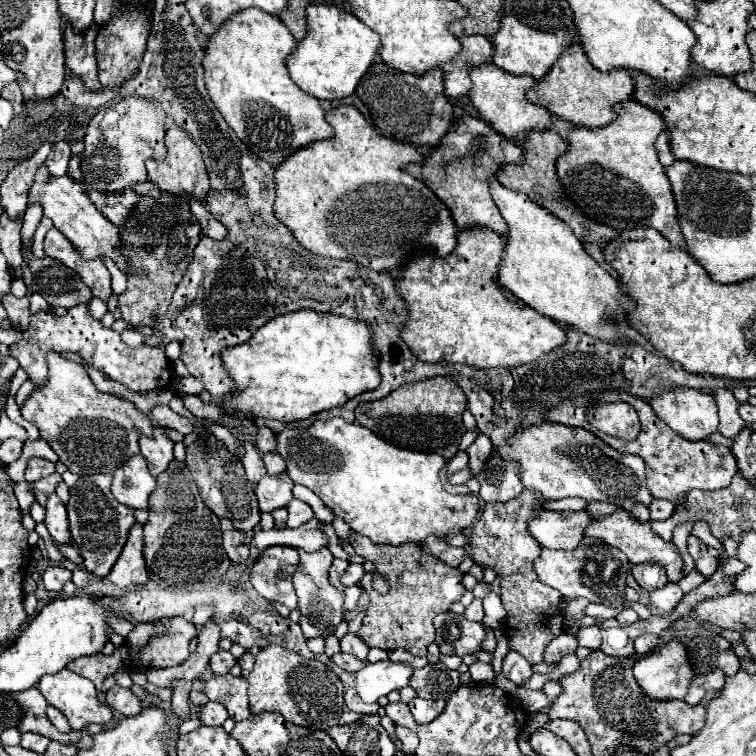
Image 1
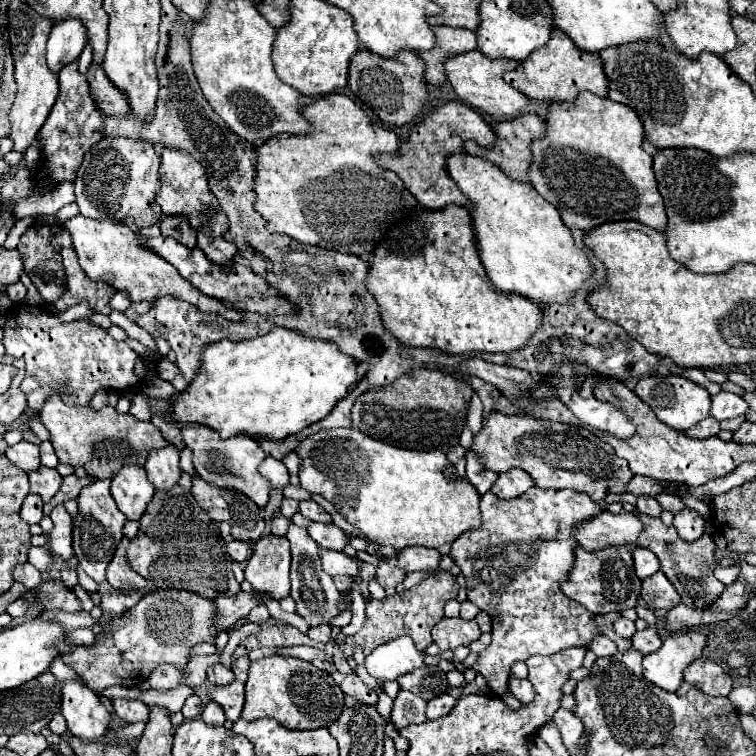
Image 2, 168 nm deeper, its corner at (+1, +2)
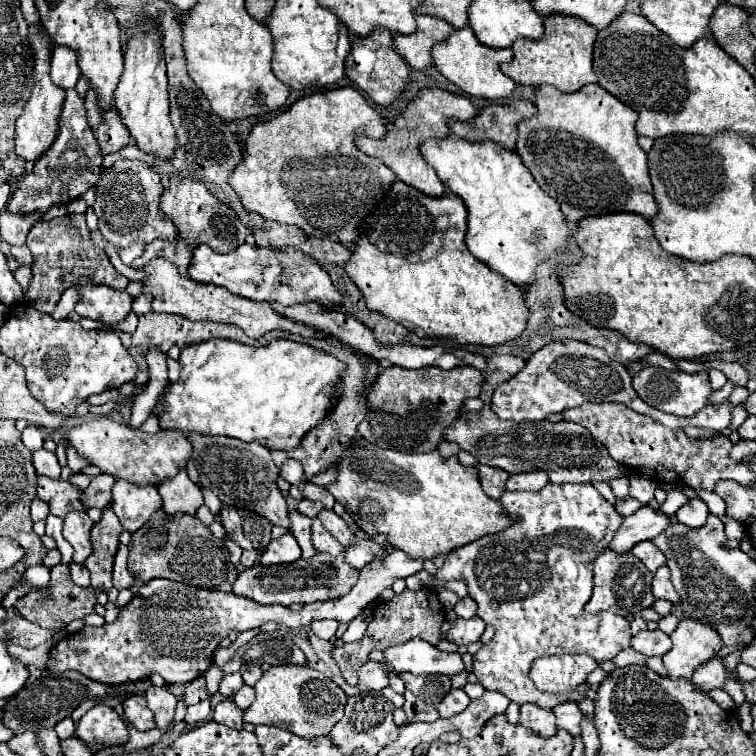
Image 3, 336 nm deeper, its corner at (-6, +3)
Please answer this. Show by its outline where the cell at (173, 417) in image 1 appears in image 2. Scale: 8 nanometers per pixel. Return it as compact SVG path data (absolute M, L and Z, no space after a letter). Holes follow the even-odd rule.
M187 425L181 429L181 433L185 437L187 447L193 453L195 471L199 477L203 477L203 481L207 481L219 489L243 493L255 505L259 505L259 509L265 509L265 505L269 501L269 485L267 485L265 477L261 477L261 473L259 473L259 465L263 463L265 453L255 439L245 437L245 435L223 439L215 429L205 427L205 425Z

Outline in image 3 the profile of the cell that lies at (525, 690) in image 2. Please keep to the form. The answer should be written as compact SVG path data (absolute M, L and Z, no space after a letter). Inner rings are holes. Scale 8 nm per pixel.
M538 704L520 706L520 724L526 724L540 736L552 736L556 732L556 718L554 718L552 710L540 708Z

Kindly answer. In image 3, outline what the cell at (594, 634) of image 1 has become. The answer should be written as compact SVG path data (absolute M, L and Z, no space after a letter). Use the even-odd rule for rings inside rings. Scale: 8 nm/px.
M626 648L618 654L618 658L614 658L616 666L628 666L628 664L644 664L644 656L638 654L634 648Z

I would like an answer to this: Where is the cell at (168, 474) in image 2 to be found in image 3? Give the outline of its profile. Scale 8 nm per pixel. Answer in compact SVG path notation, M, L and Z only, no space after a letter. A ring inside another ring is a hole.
M180 468L180 472L172 478L166 478L158 484L158 492L162 496L162 508L168 514L196 514L196 510L202 506L202 492L200 488L188 478L186 468Z

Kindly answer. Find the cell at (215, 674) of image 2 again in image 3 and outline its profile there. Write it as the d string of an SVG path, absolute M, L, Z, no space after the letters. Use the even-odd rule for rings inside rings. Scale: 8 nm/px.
M226 674L224 678L222 678L222 682L220 682L220 694L224 694L224 696L232 696L238 688L242 688L242 676L240 674Z

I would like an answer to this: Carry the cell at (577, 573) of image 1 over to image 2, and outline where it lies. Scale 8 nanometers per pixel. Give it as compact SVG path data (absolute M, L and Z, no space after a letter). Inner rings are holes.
M583 547L575 549L575 565L569 573L569 579L563 583L563 593L583 605L593 615L605 615L609 611L623 611L637 605L641 593L641 579L633 569L633 553L627 547L609 547L603 551L585 551Z

